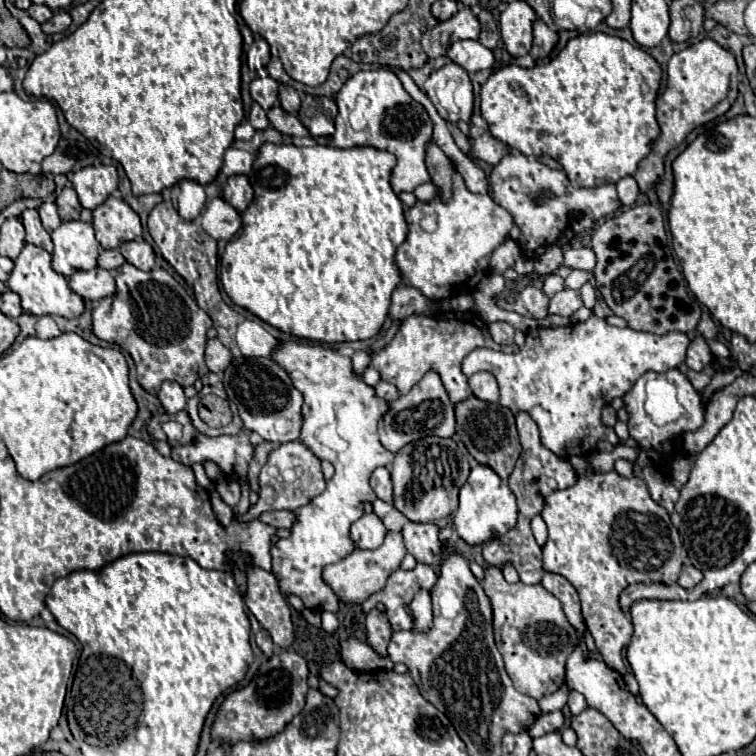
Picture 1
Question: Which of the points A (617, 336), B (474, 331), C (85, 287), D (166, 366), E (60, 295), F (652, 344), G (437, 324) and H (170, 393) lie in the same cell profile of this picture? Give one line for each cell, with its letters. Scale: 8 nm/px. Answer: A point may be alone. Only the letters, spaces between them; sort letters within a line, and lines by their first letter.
A F
B G
C
D
E
H

